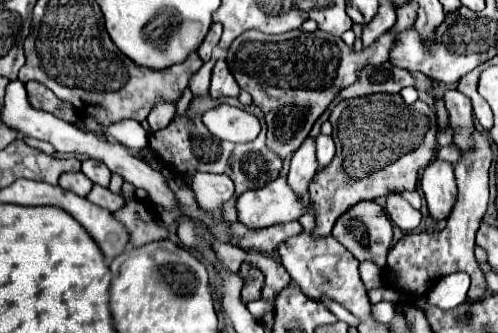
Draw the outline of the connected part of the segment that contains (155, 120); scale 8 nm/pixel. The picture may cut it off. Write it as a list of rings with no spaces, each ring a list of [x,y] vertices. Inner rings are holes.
[[[161,102],[157,104],[151,114],[147,116],[147,122],[149,122],[149,130],[151,132],[157,132],[161,130],[163,126],[167,126],[175,116],[175,104],[169,104],[169,102]]]

